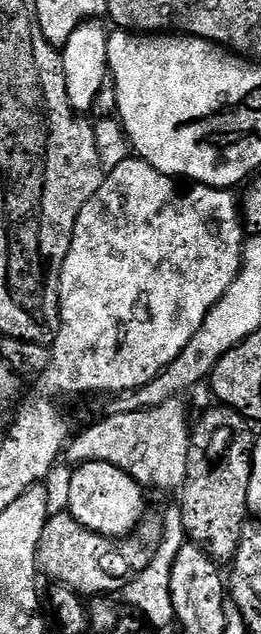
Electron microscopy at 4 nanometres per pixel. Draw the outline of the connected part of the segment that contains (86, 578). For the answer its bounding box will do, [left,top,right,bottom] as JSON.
[39,511,162,595]

